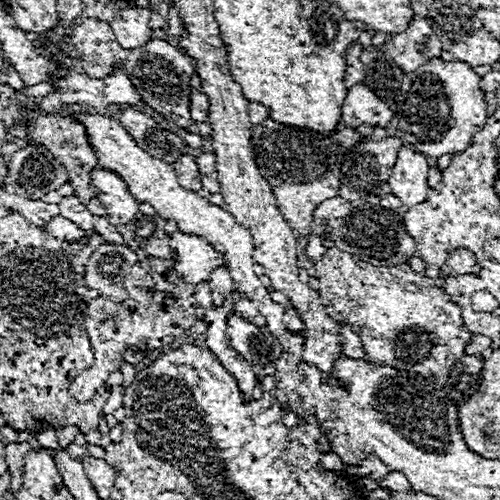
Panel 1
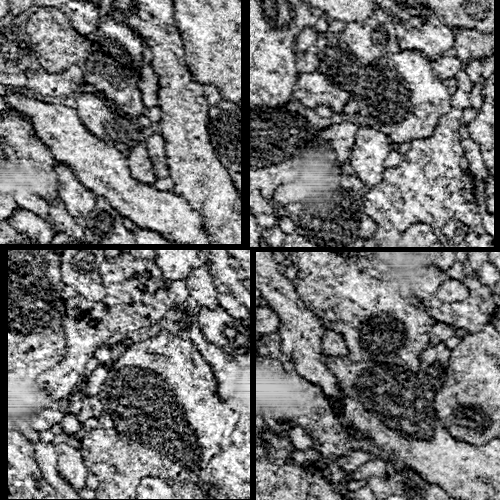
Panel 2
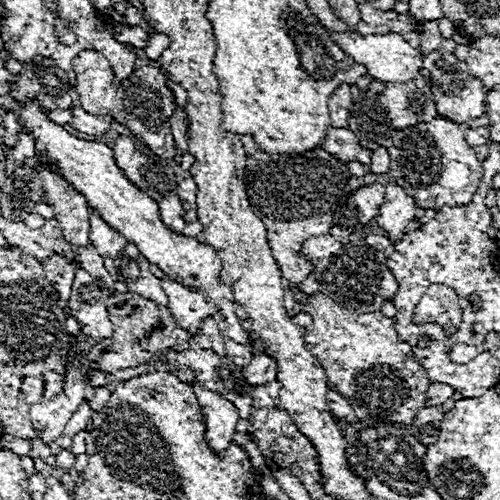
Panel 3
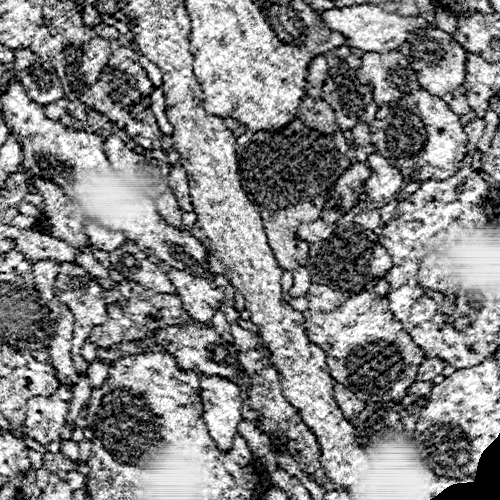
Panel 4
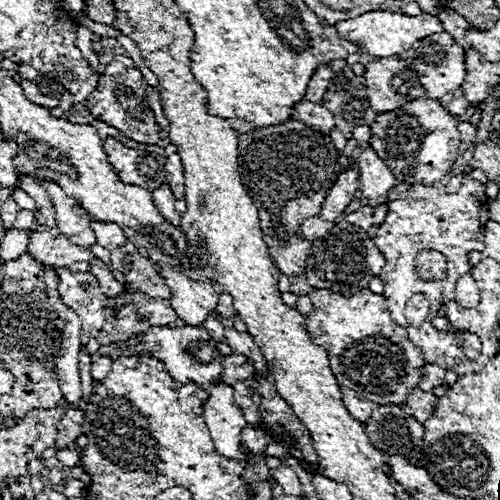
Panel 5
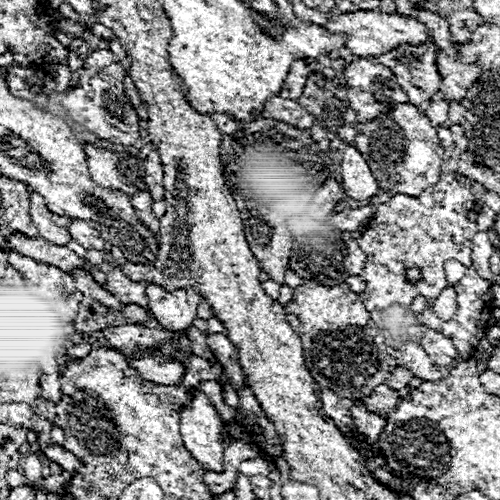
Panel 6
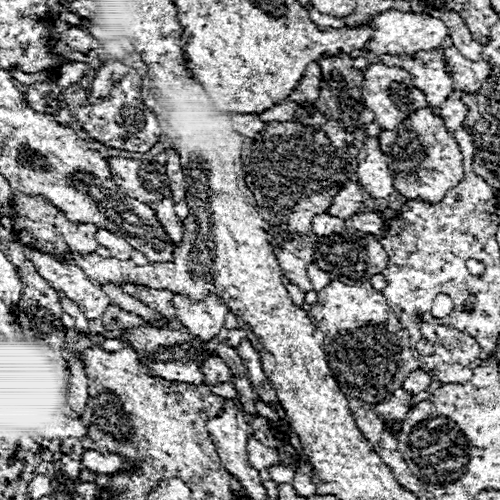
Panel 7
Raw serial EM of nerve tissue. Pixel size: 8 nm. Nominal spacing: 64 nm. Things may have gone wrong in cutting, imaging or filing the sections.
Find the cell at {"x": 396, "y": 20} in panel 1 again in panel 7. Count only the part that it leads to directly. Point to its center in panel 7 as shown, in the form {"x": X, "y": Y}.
{"x": 395, "y": 33}

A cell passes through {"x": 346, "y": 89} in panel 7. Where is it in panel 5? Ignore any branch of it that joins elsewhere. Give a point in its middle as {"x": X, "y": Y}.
{"x": 346, "y": 97}

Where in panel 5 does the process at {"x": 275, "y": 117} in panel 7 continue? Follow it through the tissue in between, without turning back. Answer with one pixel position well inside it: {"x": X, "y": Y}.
{"x": 311, "y": 114}

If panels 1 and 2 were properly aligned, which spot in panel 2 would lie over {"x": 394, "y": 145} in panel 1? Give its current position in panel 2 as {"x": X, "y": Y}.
{"x": 354, "y": 127}

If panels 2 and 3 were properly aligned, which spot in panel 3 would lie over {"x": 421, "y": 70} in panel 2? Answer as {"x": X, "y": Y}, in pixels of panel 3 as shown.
{"x": 455, "y": 135}

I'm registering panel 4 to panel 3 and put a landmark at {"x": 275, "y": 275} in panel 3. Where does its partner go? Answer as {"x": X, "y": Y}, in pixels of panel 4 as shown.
{"x": 269, "y": 261}

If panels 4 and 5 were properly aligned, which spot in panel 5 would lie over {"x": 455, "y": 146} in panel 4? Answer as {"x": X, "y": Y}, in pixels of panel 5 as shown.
{"x": 449, "y": 146}

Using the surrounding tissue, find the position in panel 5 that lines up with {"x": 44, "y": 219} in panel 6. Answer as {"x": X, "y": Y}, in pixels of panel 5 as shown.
{"x": 71, "y": 223}

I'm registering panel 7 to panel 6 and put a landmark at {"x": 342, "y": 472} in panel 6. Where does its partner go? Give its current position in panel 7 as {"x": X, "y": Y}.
{"x": 366, "y": 480}

